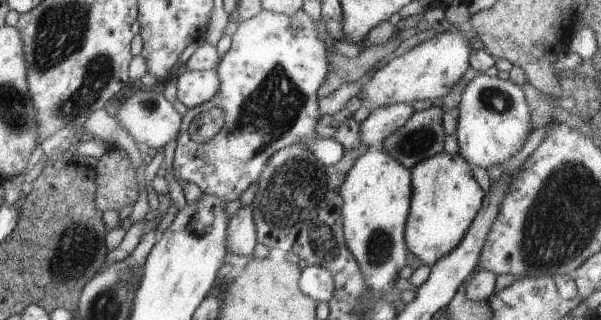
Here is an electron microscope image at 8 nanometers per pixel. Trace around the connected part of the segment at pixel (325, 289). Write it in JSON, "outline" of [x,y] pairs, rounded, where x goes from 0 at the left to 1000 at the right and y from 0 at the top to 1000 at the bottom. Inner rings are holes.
{"outline":[[[529,825],[511,828],[499,853],[498,900],[524,941],[546,944],[556,913],[552,853]]]}

